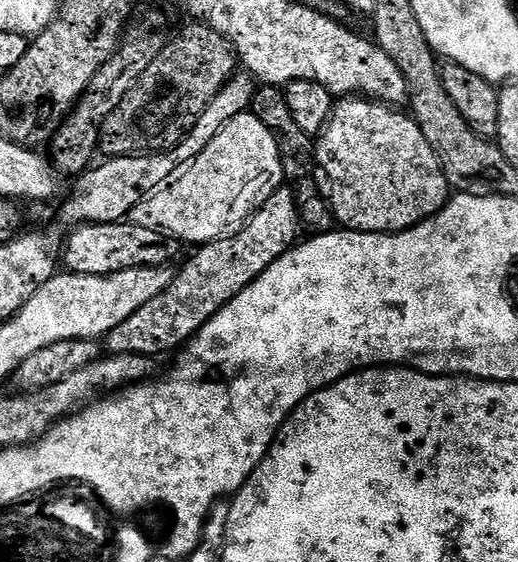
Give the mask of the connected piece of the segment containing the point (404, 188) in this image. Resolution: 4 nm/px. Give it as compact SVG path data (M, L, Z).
M348 95L343 99L337 100L332 107L332 116L329 117L327 125L324 126L323 133L319 134L318 140L314 145L314 161L326 176L332 180L332 193L330 192L330 204L332 207L332 216L337 222L341 221L344 229L354 229L357 233L401 233L404 229L413 229L418 223L429 220L436 216L450 200L448 193L448 184L450 178L440 164L440 158L437 157L432 149L431 143L426 139L423 129L416 124L415 120L407 112L391 105L385 105L383 101L373 101L365 99L360 95Z

